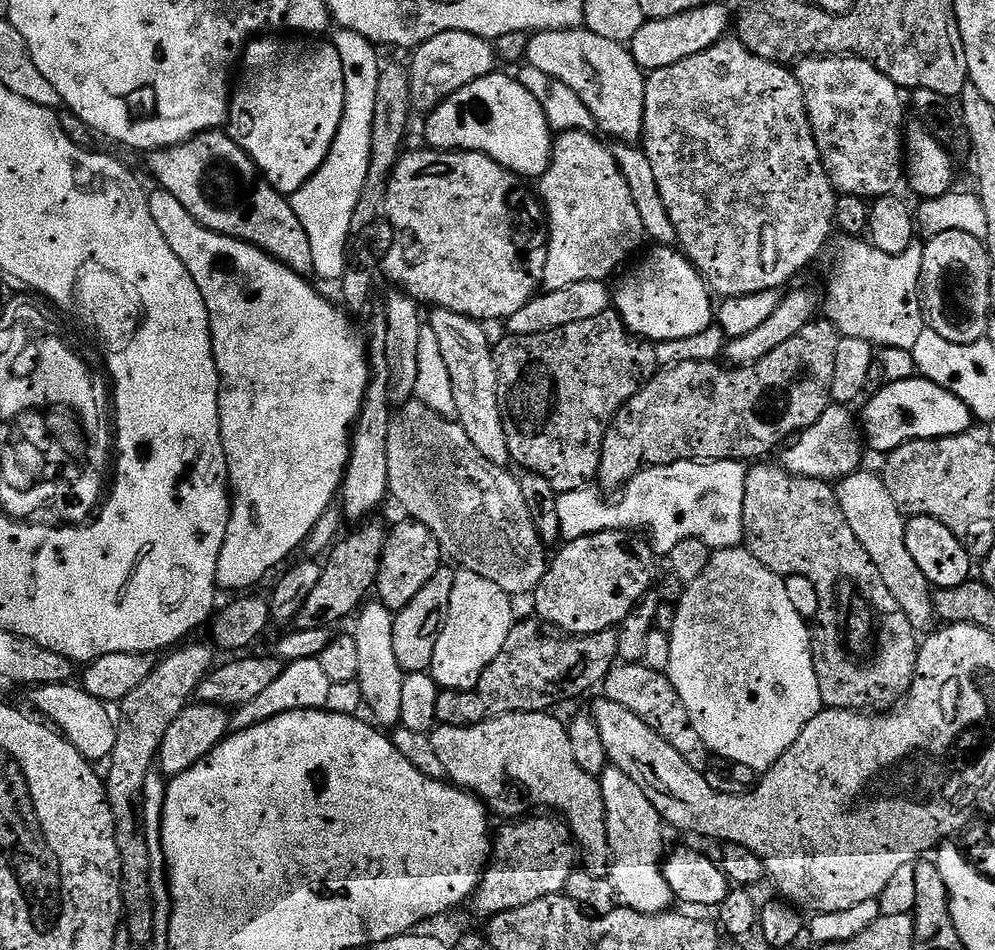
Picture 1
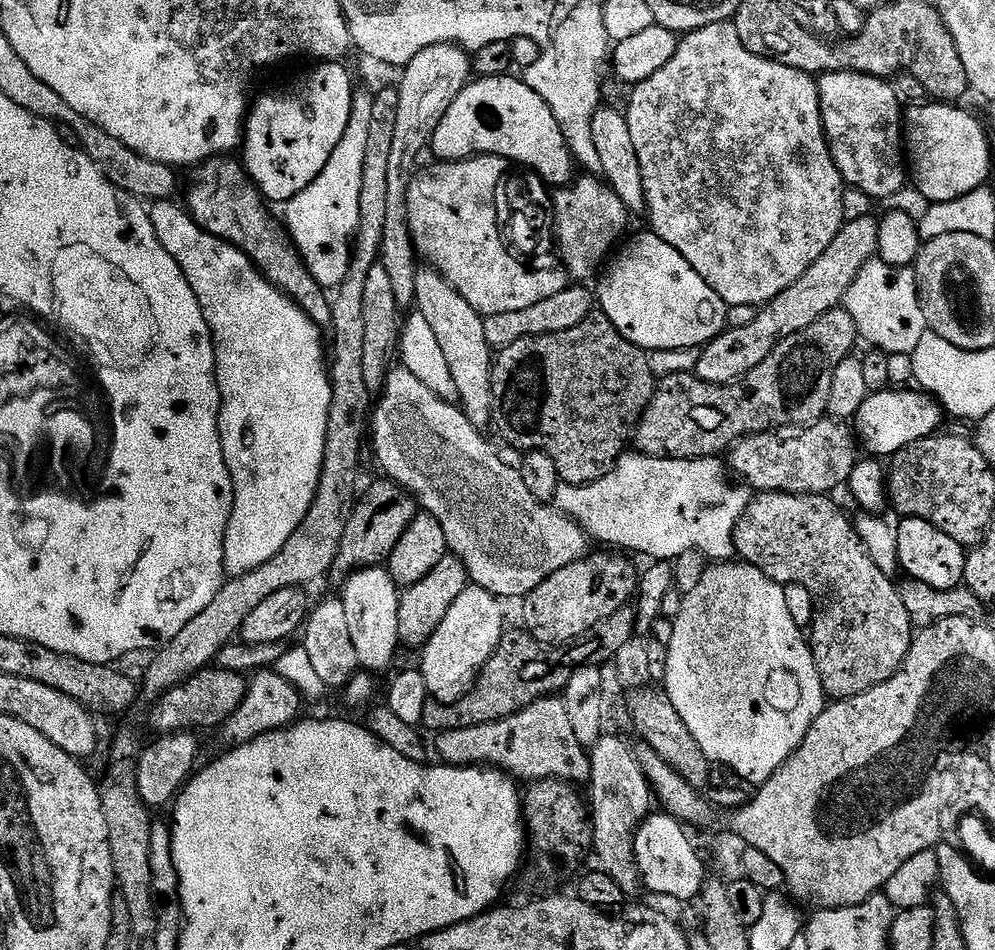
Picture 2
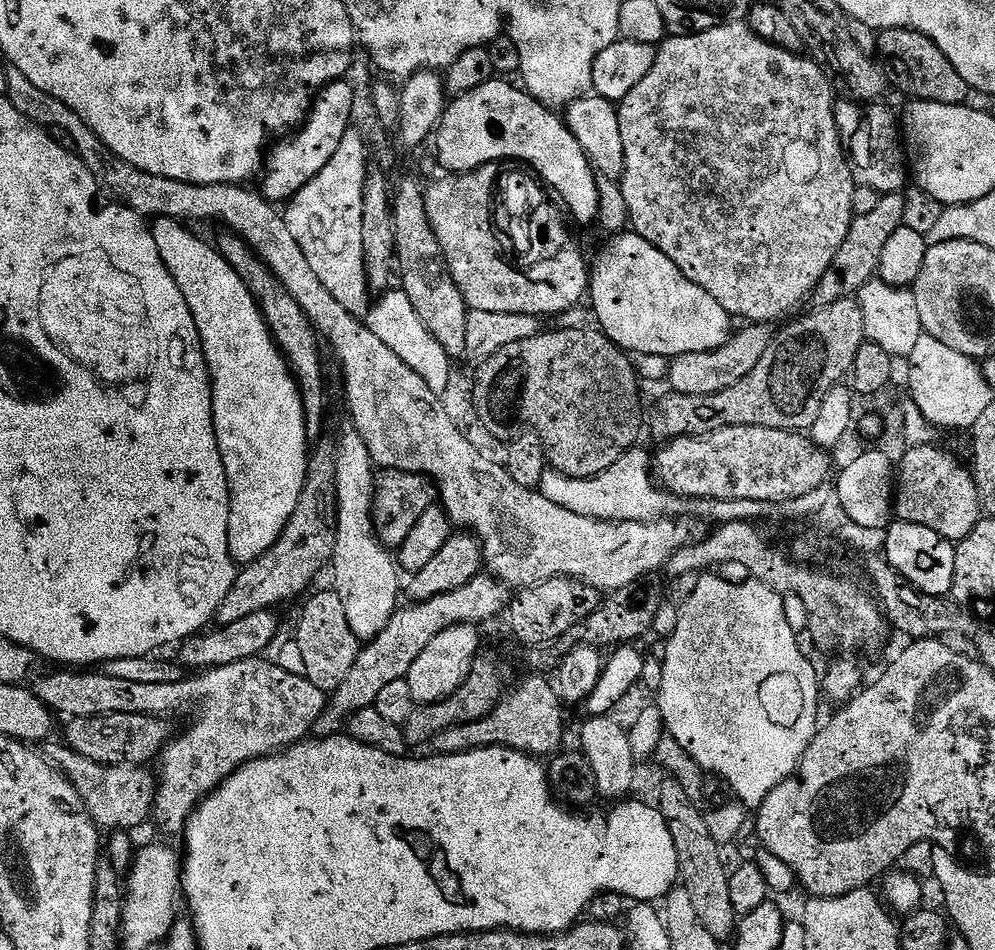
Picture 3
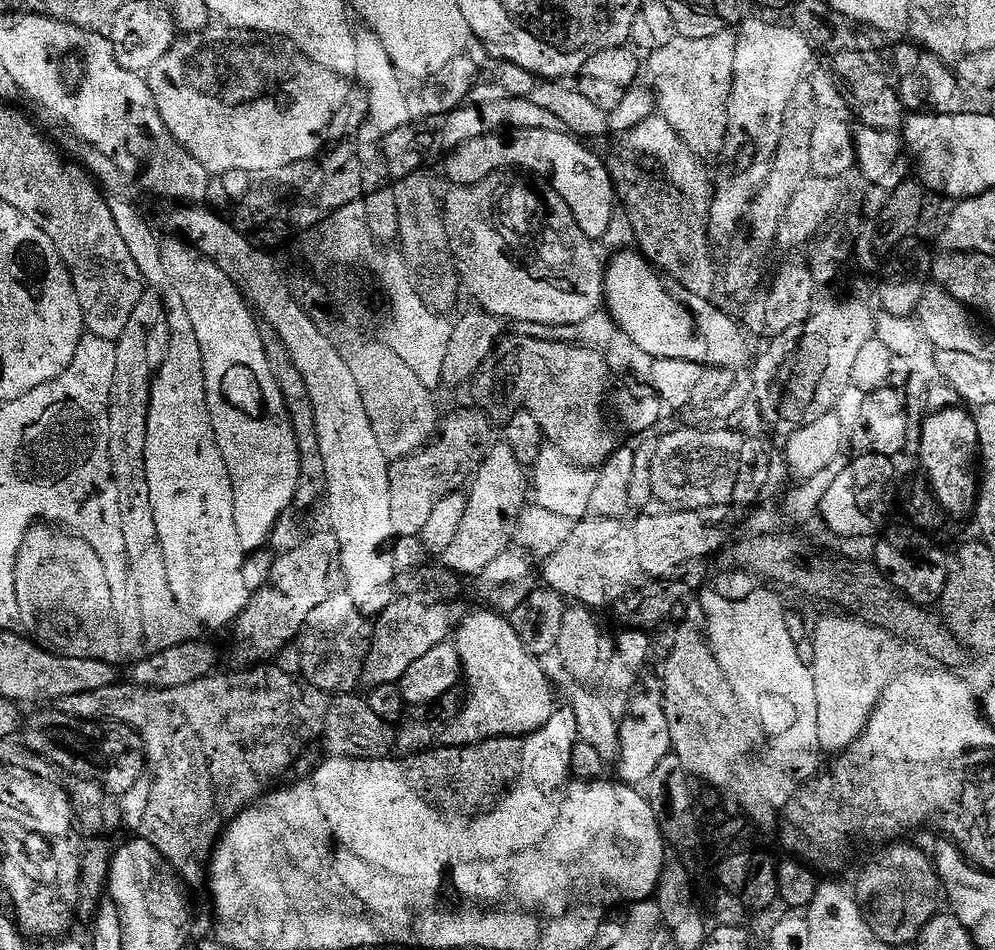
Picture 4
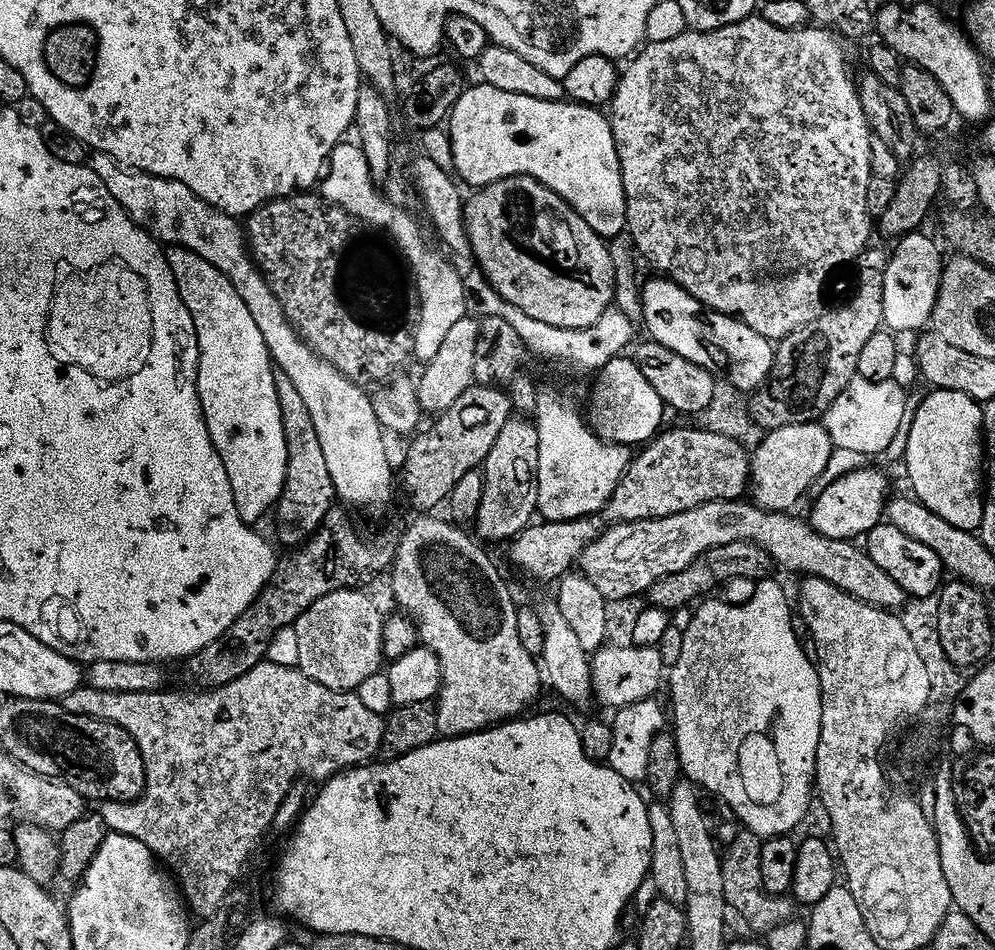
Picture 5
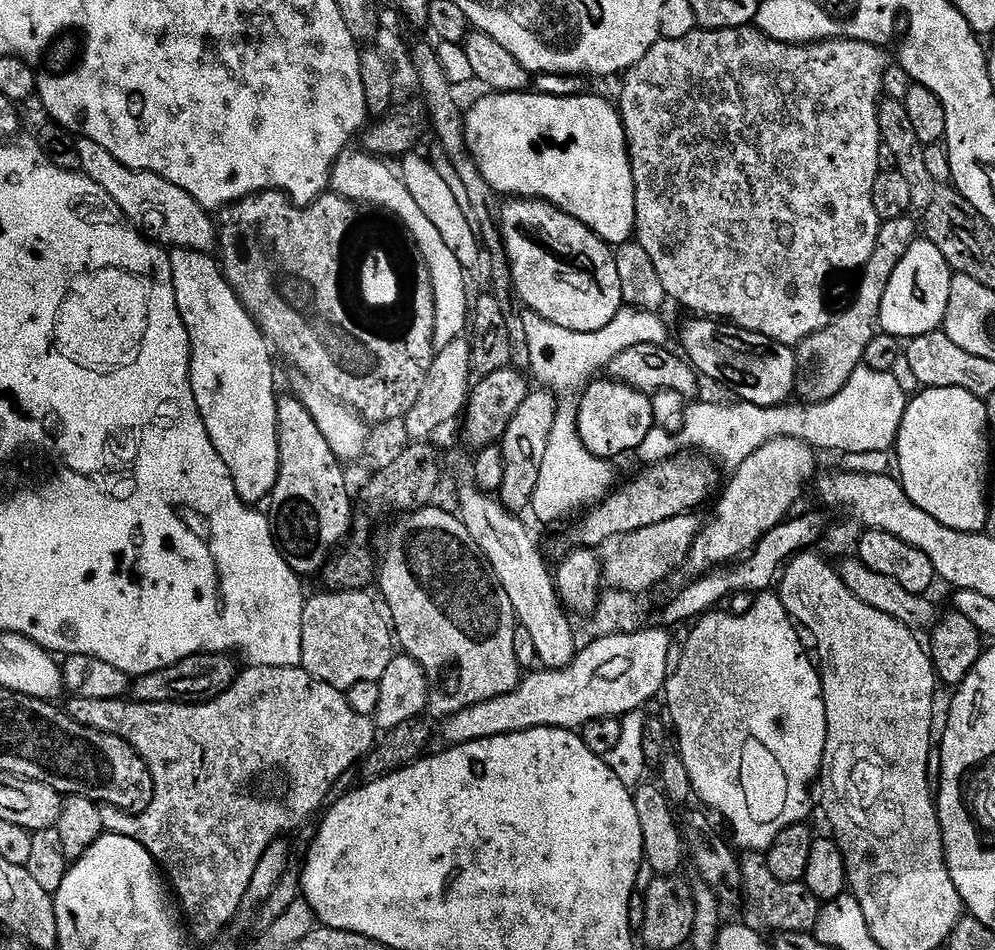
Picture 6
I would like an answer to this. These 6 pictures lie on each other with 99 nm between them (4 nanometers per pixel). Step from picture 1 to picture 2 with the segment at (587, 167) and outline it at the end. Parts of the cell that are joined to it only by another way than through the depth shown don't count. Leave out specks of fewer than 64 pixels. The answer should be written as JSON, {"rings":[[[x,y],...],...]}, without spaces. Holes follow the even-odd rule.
{"rings":[[[587,174],[581,177],[581,180],[580,177],[573,179],[571,184],[561,187],[557,191],[560,193],[555,193],[554,236],[564,271],[573,281],[588,282],[584,280],[592,275],[595,277],[613,249],[621,243],[620,235],[628,228],[630,213],[622,198],[618,198],[603,179]]]}

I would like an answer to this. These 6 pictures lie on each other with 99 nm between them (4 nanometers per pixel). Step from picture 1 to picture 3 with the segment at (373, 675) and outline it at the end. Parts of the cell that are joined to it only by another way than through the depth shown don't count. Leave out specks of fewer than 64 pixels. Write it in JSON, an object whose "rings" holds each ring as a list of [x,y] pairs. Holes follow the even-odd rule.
{"rings":[[[355,430],[342,433],[336,450],[336,545],[330,561],[330,572],[336,575],[334,591],[345,606],[350,629],[361,642],[373,640],[378,634],[382,634],[382,630],[386,630],[386,622],[390,622],[398,607],[396,599],[402,596],[402,580],[400,584],[401,573],[398,571],[397,561],[393,553],[385,548],[376,536],[372,514],[376,474],[377,469],[372,463],[370,450],[359,433]]]}

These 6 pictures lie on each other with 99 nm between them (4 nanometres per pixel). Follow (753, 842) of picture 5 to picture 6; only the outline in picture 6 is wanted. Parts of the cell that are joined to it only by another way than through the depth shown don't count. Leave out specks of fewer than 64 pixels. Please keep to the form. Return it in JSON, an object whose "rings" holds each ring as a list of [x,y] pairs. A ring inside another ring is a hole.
{"rings":[[[745,851],[741,855],[740,869],[743,876],[742,898],[746,900],[742,922],[748,929],[761,934],[813,933],[815,931],[822,902],[810,892],[803,881],[780,882],[771,873],[768,857],[762,852]]]}

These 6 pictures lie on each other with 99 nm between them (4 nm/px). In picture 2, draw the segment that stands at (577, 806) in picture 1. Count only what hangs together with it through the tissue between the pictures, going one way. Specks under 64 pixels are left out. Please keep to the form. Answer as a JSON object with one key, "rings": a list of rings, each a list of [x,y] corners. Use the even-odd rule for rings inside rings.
{"rings":[[[560,698],[535,700],[505,720],[442,732],[435,740],[436,752],[448,766],[487,766],[506,772],[520,782],[569,780],[571,784],[584,786],[590,778],[589,753],[578,742],[570,726],[570,714],[566,714]]]}

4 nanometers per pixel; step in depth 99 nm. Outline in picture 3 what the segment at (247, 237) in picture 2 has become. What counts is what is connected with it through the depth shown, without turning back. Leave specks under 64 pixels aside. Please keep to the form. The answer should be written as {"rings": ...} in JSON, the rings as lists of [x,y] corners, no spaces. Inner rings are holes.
{"rings":[[[229,230],[222,232],[221,236],[214,240],[214,246],[220,251],[222,258],[226,258],[226,262],[230,262],[230,266],[236,271],[238,278],[242,278],[242,282],[246,282],[252,297],[256,299],[256,304],[260,307],[260,312],[264,315],[264,320],[272,332],[272,339],[276,341],[280,351],[284,353],[288,367],[292,369],[292,374],[296,377],[296,385],[300,387],[300,397],[304,403],[304,421],[308,427],[308,439],[312,442],[319,441],[322,436],[320,431],[324,428],[324,403],[328,400],[327,394],[324,393],[324,364],[320,361],[321,337],[318,335],[315,325],[312,324],[312,320],[302,310],[302,306],[284,289],[282,282],[278,282],[276,275],[269,270],[266,262],[257,256],[256,251],[236,233]]]}

